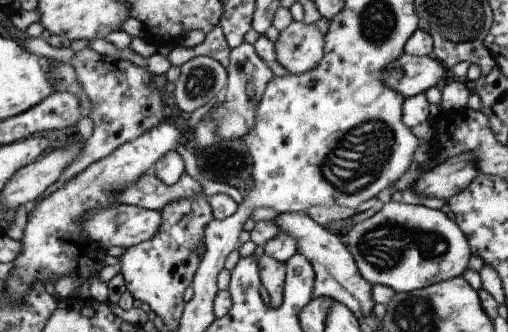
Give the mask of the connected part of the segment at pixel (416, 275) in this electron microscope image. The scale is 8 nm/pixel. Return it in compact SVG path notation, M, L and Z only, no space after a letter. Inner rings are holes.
M387 202L371 217L348 226L346 247L360 275L372 286L380 284L395 292L409 292L427 285L461 276L467 269L471 253L466 238L454 220L448 219L445 209L435 210L422 205Z

